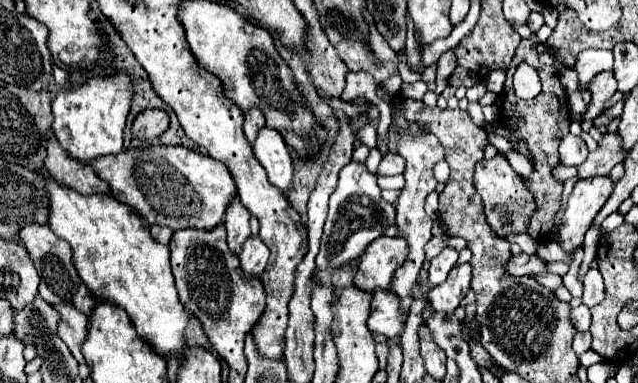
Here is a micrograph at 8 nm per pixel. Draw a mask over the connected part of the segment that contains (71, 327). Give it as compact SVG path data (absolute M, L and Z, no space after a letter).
M62 304L56 306L56 310L62 314L62 320L58 322L58 336L68 344L70 352L74 354L74 358L84 358L82 356L82 344L86 340L86 332L88 332L88 318L76 310L70 304Z

